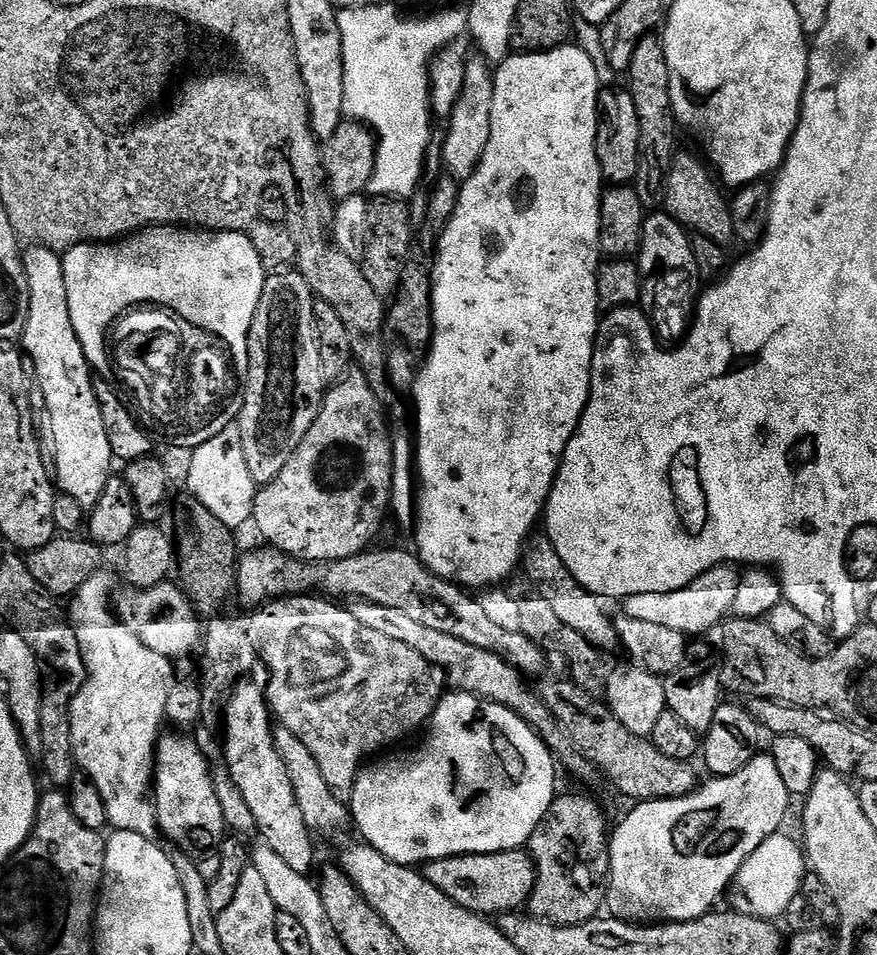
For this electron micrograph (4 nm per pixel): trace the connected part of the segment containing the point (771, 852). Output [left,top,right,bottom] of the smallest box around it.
[734,834,806,918]

